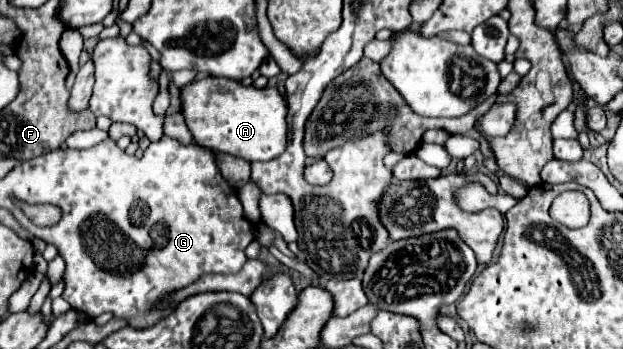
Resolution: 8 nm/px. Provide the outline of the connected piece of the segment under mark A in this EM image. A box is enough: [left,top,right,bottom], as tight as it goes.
[181,78,287,162]

